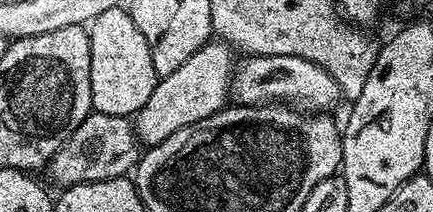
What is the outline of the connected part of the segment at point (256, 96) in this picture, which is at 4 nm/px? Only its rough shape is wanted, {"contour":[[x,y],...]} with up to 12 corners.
{"contour":[[246,56],[230,75],[240,106],[330,112],[338,82],[300,56]]}

